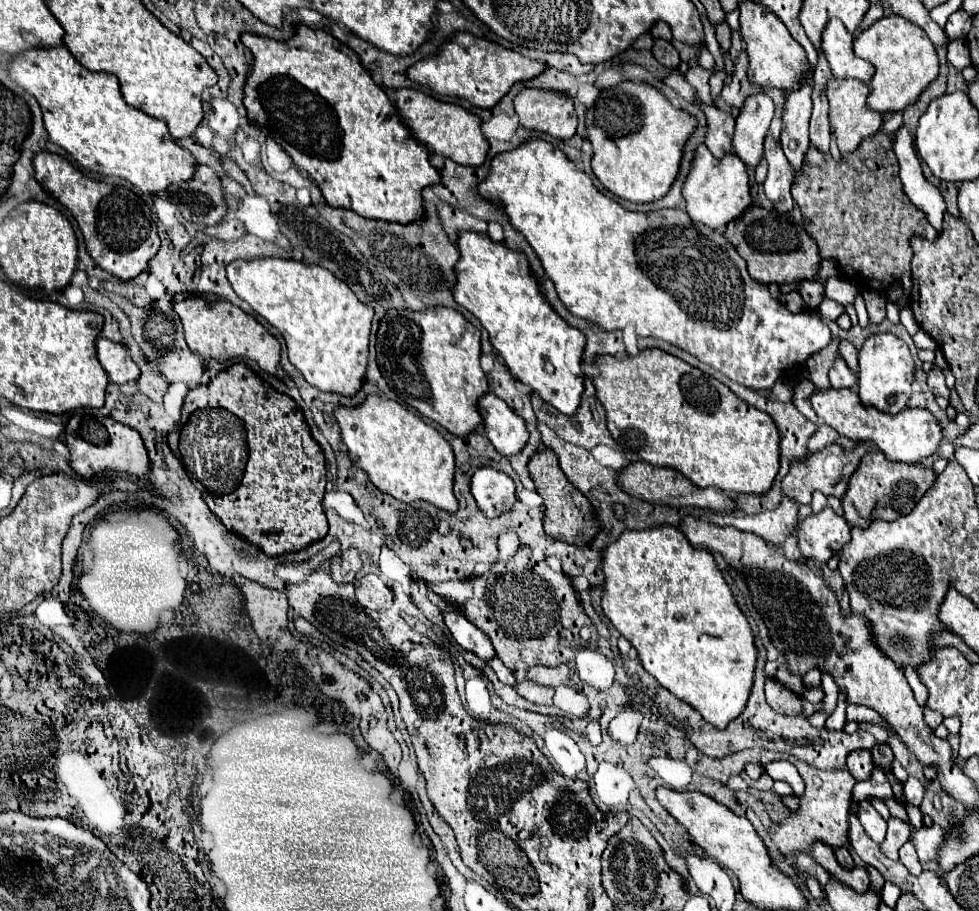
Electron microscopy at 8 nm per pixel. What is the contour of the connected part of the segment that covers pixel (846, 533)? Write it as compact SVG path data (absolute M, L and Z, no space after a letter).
M826 507L820 515L810 515L800 521L796 525L794 539L804 557L822 563L840 553L850 541L850 525L844 517L836 515L832 507Z

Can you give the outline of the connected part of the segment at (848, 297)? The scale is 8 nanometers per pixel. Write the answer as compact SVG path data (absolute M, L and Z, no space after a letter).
M834 275L826 281L826 297L842 305L854 303L854 295L856 295L854 291L856 291L856 285L850 279L844 279L840 275Z

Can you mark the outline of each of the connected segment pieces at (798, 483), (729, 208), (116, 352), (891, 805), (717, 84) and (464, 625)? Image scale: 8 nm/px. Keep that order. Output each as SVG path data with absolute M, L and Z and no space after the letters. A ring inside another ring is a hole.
M830 445L830 447L826 447L824 451L818 451L818 453L814 453L812 457L808 457L808 465L804 465L804 463L800 463L800 461L794 461L794 463L790 465L790 473L788 473L788 475L784 477L784 481L782 481L782 491L784 491L784 495L794 497L798 503L806 503L806 505L812 503L812 493L814 493L814 491L820 491L820 493L824 493L826 497L828 497L828 495L834 495L834 497L842 499L844 493L846 493L846 489L848 489L848 479L850 479L850 475L856 471L856 467L858 467L858 463L860 463L860 459L862 459L862 455L864 455L866 451L868 451L866 445L858 445L858 447L854 447L852 451L846 451L846 449L840 447L840 445ZM834 467L840 467L838 477L834 475Z
M700 145L692 163L692 171L684 183L682 195L688 203L686 211L692 221L704 223L712 229L722 231L730 221L738 219L748 207L754 205L754 199L750 195L750 183L748 183L748 173L746 165L742 159L734 153L728 153L724 159L716 159L706 145Z
M98 337L98 361L106 369L108 377L116 385L136 381L140 377L140 367L132 361L128 349L122 343L114 343L106 337Z
M884 799L884 803L886 803L886 807L890 809L890 815L894 815L894 817L898 817L898 819L902 819L902 821L908 821L904 803L900 803L900 801L896 801L896 799Z
M722 69L722 71L718 71L718 73L714 73L714 75L710 77L710 87L712 87L712 97L718 97L718 95L720 95L722 87L724 87L724 79L726 79L726 69Z
M444 613L444 621L452 633L452 637L468 651L478 653L484 661L490 661L496 655L496 649L488 635L472 625L462 613Z

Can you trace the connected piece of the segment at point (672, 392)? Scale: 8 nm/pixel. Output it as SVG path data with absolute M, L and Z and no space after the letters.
M646 349L626 359L602 355L596 359L596 365L602 371L602 377L594 379L596 395L606 409L608 429L622 451L654 467L676 469L698 487L718 487L728 493L754 495L764 495L772 487L780 467L780 433L768 413L736 397L718 379L660 349Z

